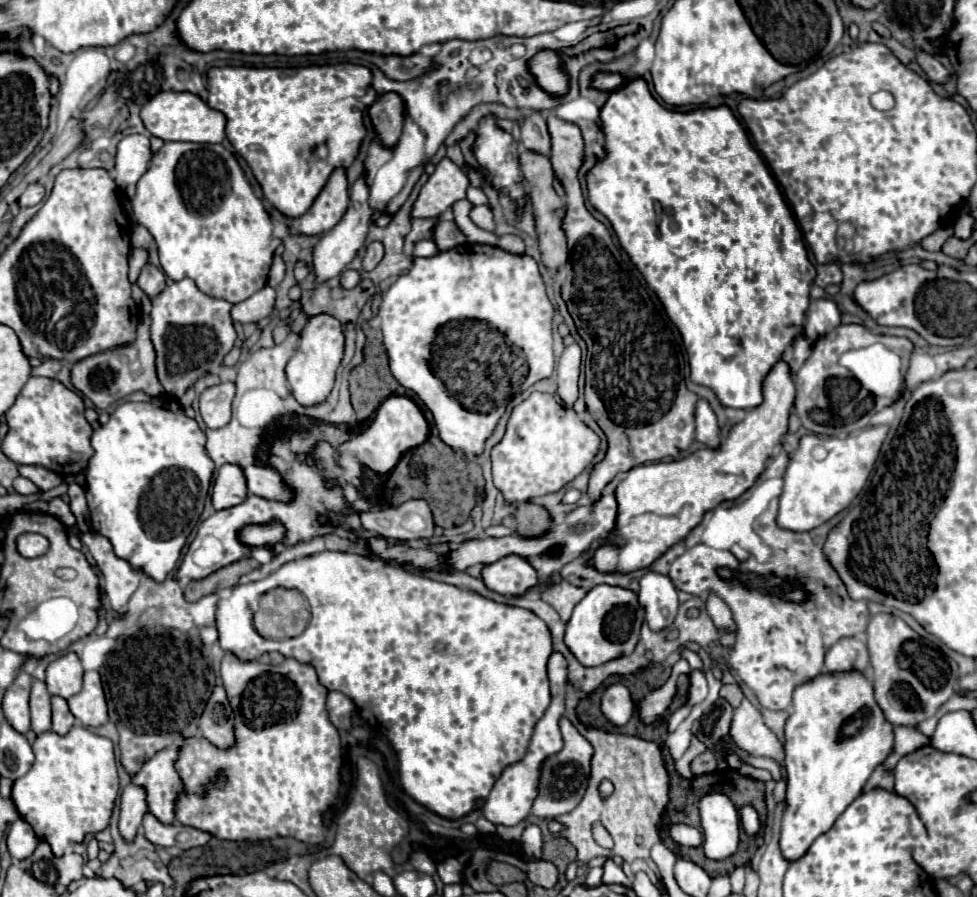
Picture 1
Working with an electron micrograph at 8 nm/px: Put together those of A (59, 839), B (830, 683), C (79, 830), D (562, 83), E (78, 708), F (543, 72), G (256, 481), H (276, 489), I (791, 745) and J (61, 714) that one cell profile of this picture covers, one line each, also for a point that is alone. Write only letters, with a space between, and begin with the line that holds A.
A C
B I
D F
E
G H
J

